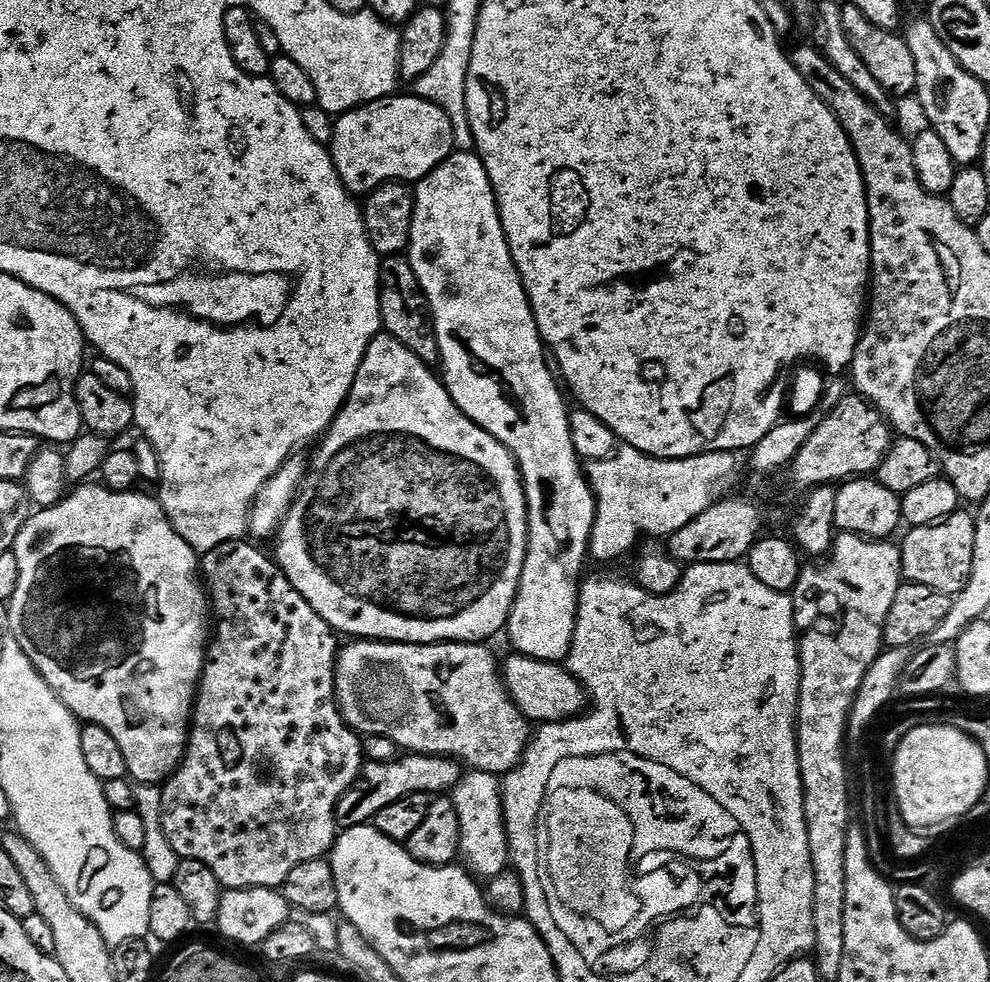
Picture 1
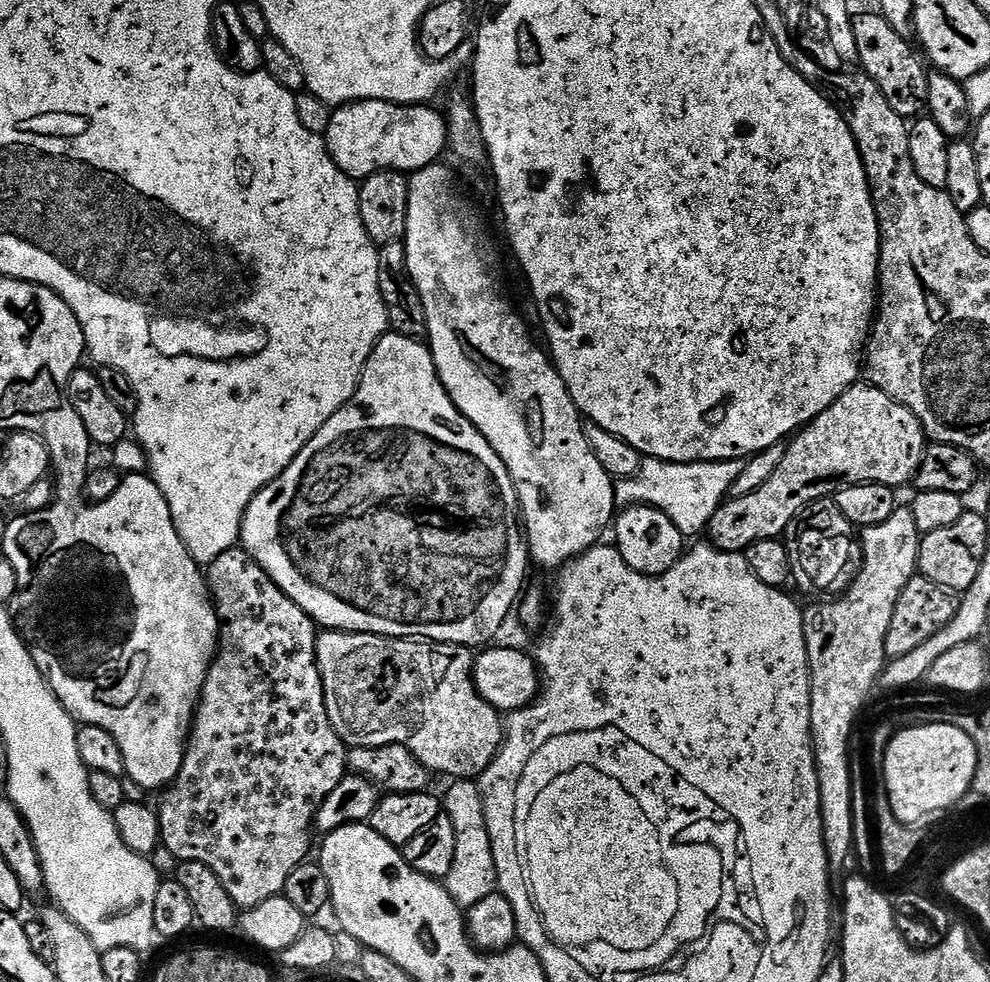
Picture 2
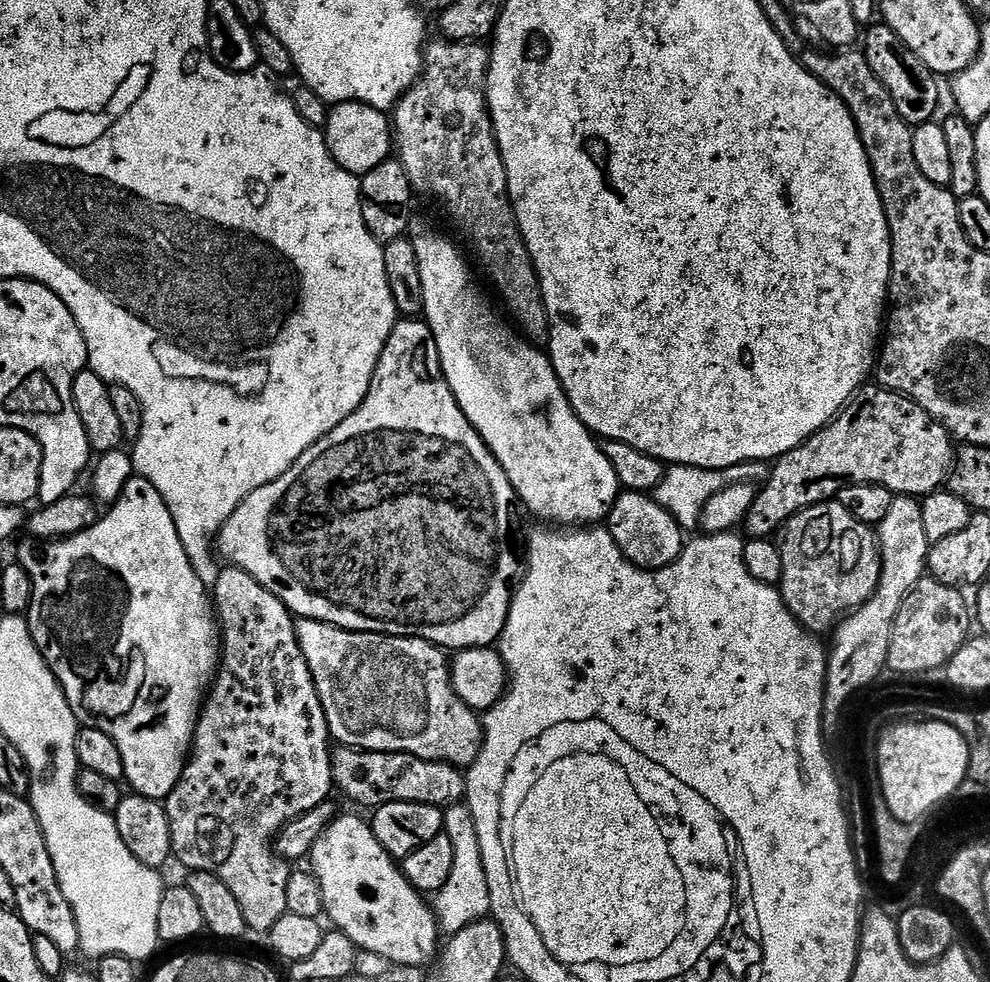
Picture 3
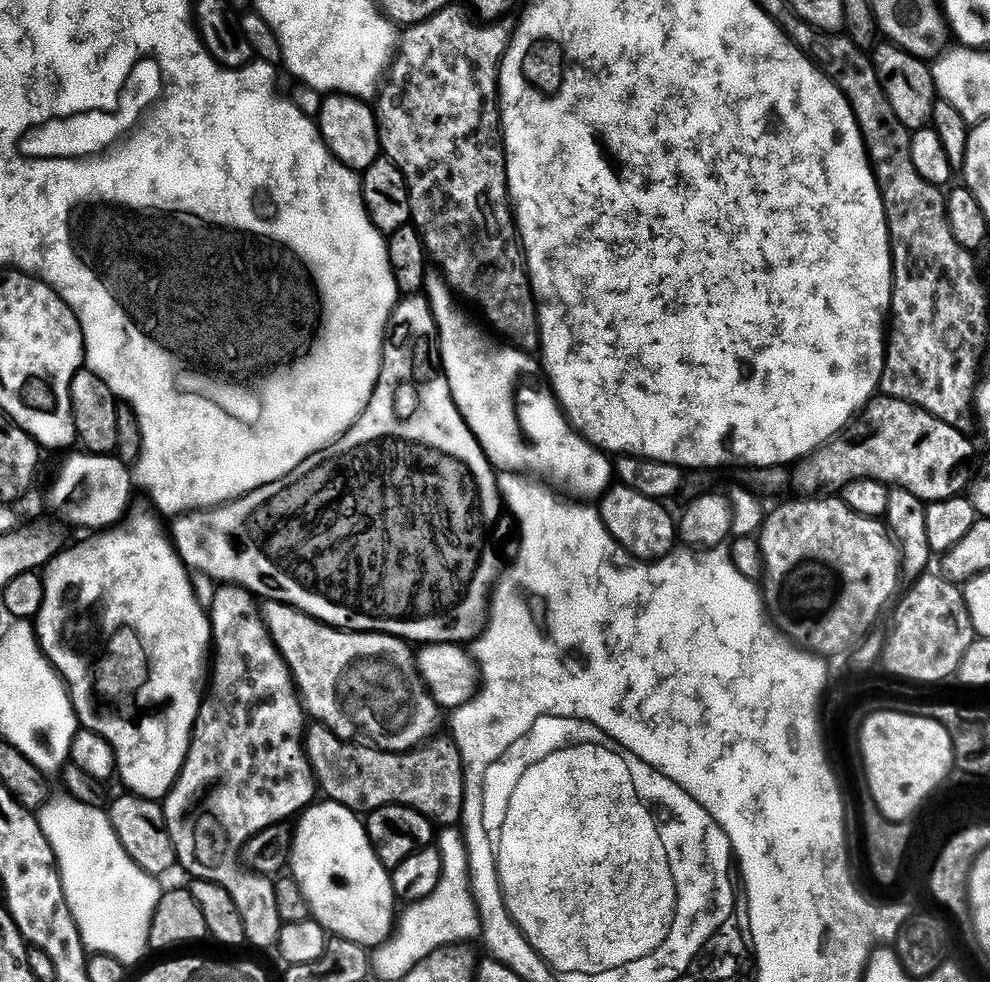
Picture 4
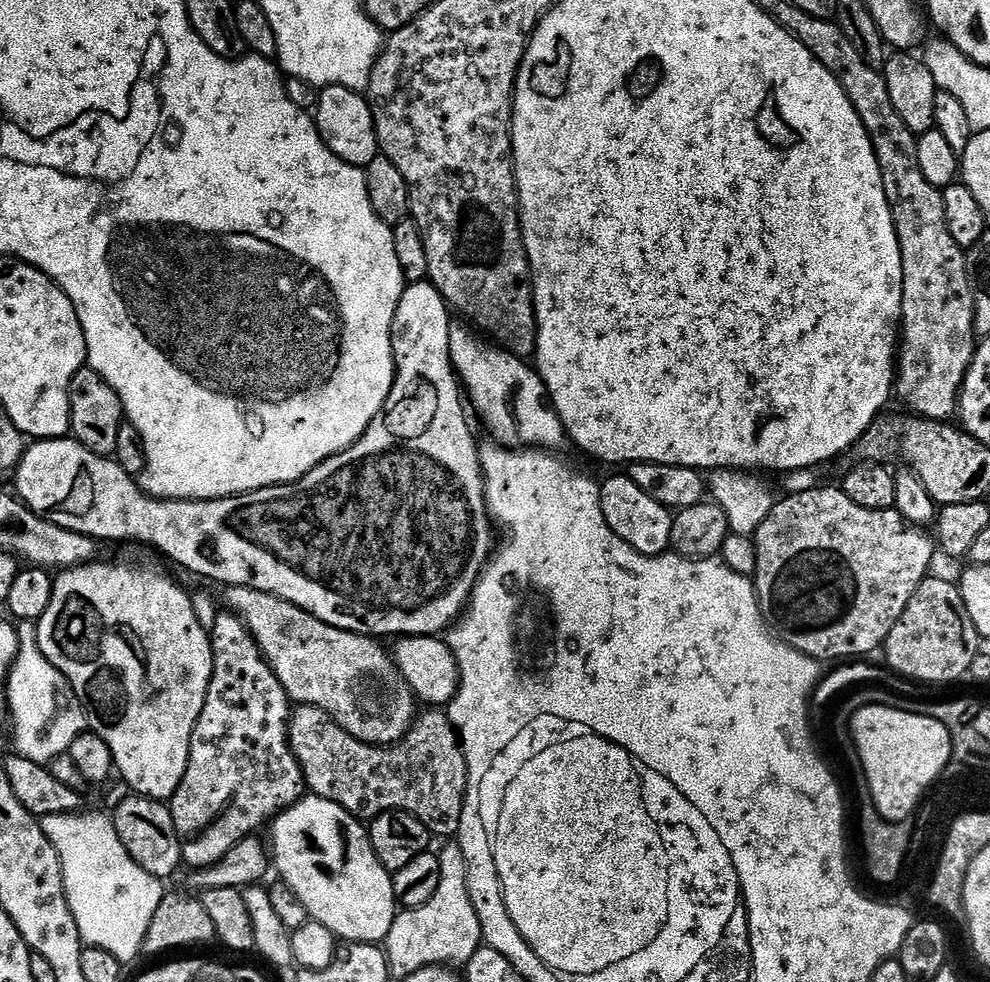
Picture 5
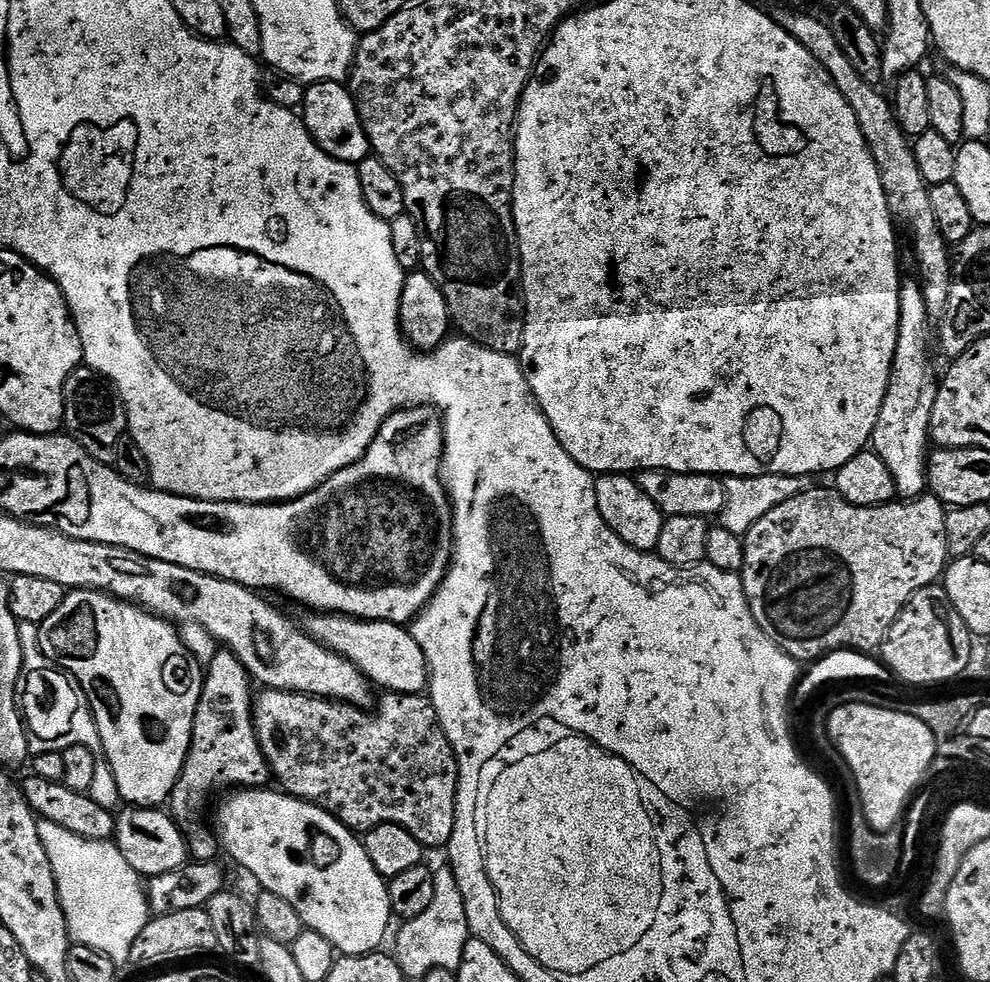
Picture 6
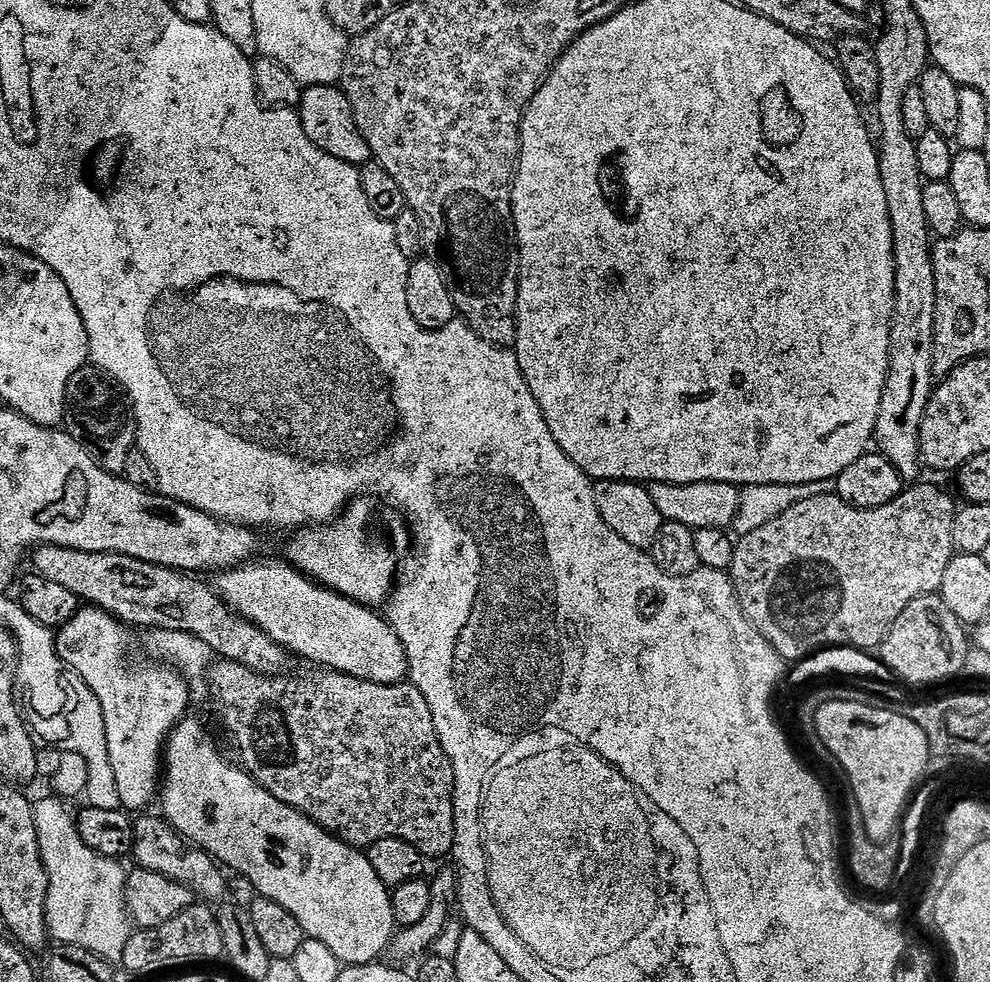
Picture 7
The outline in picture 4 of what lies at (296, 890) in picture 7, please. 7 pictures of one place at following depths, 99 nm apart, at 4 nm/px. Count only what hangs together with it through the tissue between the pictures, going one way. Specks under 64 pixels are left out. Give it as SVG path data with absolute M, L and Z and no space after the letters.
M331 802L313 803L304 809L299 817L300 826L292 843L290 875L302 886L306 900L312 907L311 919L317 920L324 931L333 937L360 944L363 948L374 949L385 944L393 935L398 901L392 888L389 869L382 866L378 854L368 837L365 821L346 806Z

